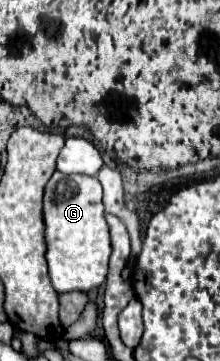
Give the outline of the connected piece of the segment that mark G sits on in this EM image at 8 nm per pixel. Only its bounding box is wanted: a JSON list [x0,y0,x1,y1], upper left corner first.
[43,172,111,292]

